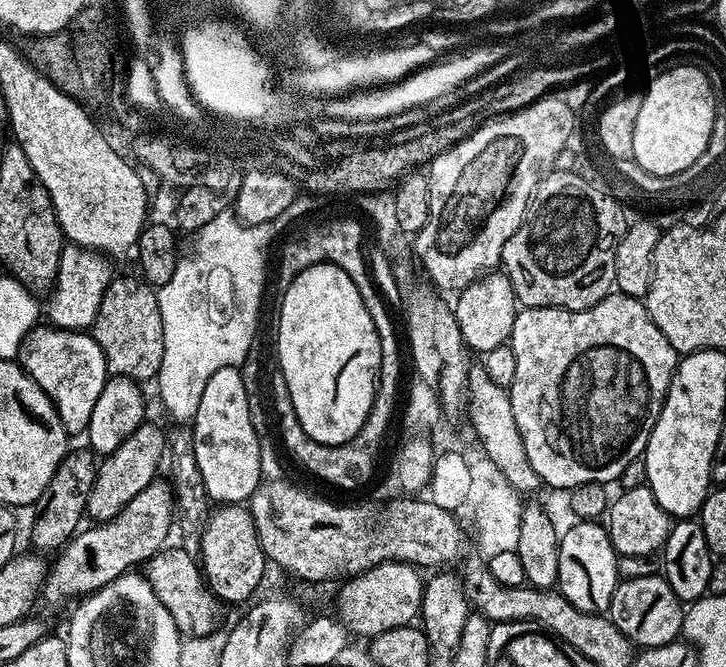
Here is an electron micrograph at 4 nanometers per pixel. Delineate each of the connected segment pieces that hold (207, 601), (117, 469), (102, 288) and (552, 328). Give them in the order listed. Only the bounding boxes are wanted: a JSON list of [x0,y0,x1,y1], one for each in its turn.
[[146,546,218,637],[86,422,166,524],[46,242,114,330],[510,290,678,490]]

